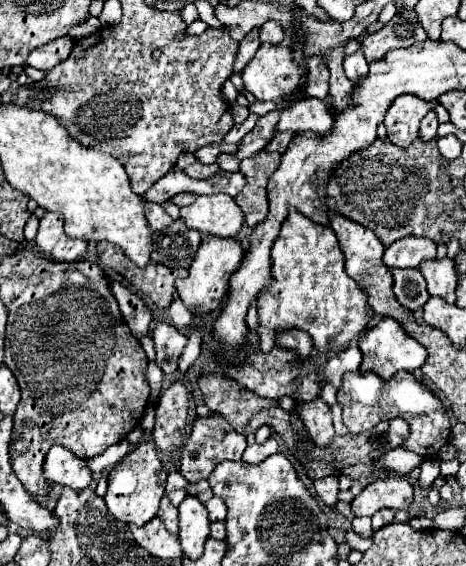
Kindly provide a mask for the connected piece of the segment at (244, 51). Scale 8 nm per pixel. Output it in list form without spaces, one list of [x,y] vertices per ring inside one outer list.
[[[253,29],[241,43],[239,43],[239,51],[235,55],[235,63],[233,63],[233,69],[237,73],[241,73],[245,69],[245,65],[253,59],[253,55],[257,53],[259,49],[259,29]]]

